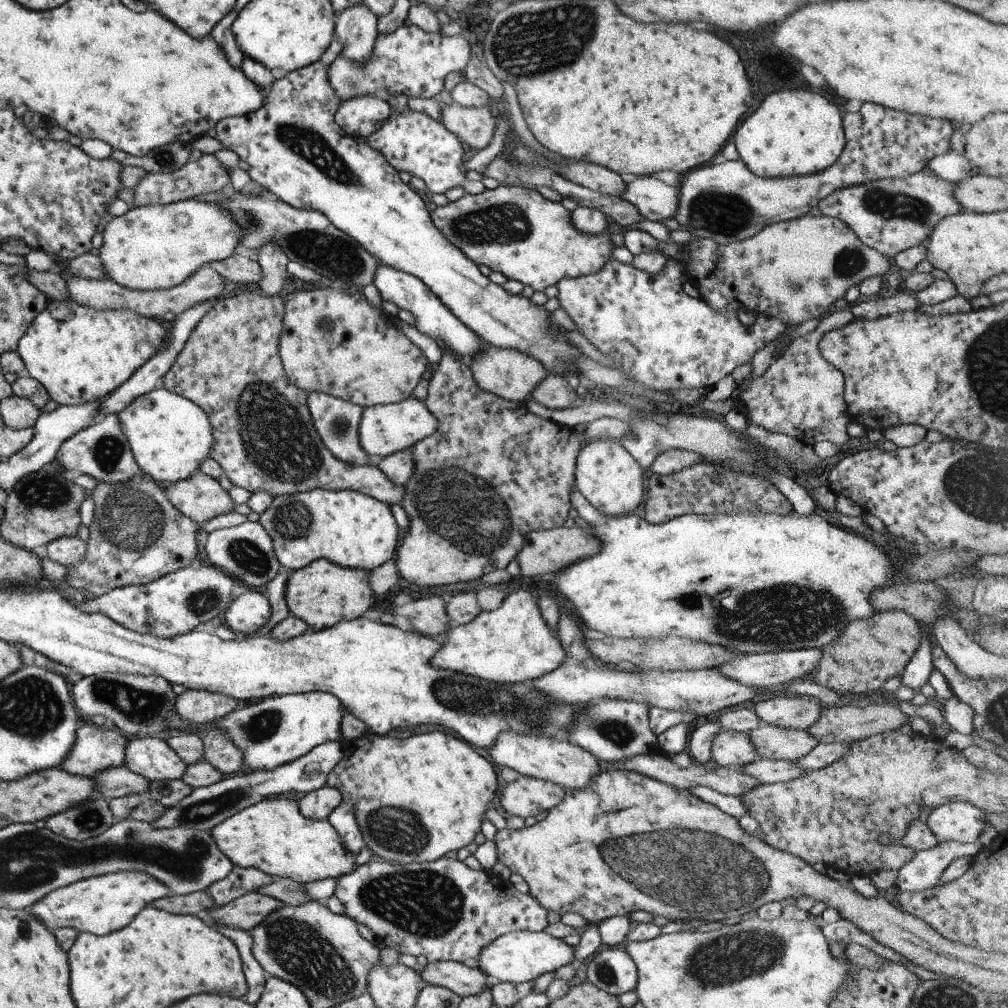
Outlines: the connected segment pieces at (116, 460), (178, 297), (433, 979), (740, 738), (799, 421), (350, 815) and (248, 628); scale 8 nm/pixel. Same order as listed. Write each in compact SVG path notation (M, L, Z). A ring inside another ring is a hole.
M107 414L93 422L89 427L80 430L68 440L65 440L57 452L55 463L62 466L68 474L89 474L98 483L126 483L137 475L143 474L128 437L123 431L118 415Z
M210 265L198 269L193 275L187 278L182 284L169 289L158 289L156 291L145 291L140 289L131 289L122 286L120 283L110 279L97 281L96 279L83 279L66 275L67 287L69 288L71 298L79 305L95 308L96 310L121 310L132 311L137 315L161 320L164 314L173 312L182 314L186 309L205 303L206 301L218 300L221 297L222 290L226 288L226 279L214 270Z
M438 961L430 963L424 972L419 972L426 985L433 984L449 988L460 996L480 994L495 985L489 976L476 964Z
M724 731L713 741L712 763L721 767L745 767L759 758L759 752L747 733Z
M850 309L838 310L821 317L819 325L812 332L801 337L792 338L790 345L782 352L780 358L772 360L772 364L765 374L761 378L754 380L750 388L740 396L738 410L758 426L763 426L766 430L769 430L770 433L787 434L812 445L823 440L830 440L838 446L846 444L849 439L846 427L854 420L849 415L847 402L844 398L845 378L838 368L832 366L822 356L819 342L824 333L846 326L854 319L855 316L850 312Z
M340 803L327 819L343 838L345 847L356 856L365 842L355 817L355 806L352 803Z
M245 589L230 605L222 620L241 637L262 630L271 618L271 604L264 594Z

